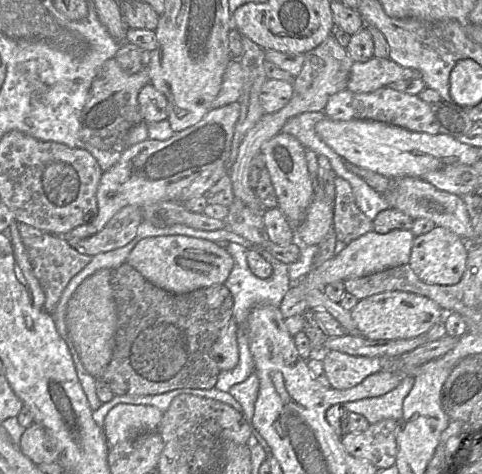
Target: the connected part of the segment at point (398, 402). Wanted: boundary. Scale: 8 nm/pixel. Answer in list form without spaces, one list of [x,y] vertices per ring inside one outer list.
[[[404,375],[396,388],[382,396],[346,402],[342,405],[348,412],[364,416],[369,424],[375,424],[384,419],[398,421],[403,414],[403,400],[411,391],[413,384],[414,377]]]

